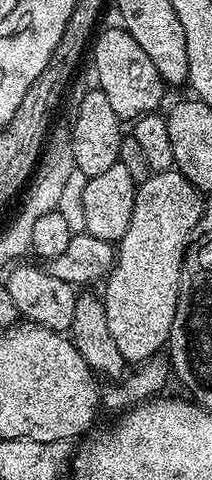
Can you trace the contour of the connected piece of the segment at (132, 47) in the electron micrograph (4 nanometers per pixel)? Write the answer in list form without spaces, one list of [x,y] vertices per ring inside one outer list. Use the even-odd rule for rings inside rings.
[[[114,25],[104,31],[96,32],[91,43],[91,59],[93,55],[93,67],[97,70],[96,86],[103,93],[107,93],[107,101],[111,109],[123,121],[132,121],[144,115],[154,114],[157,107],[165,99],[167,85],[159,77],[159,69],[143,53],[143,48],[135,42],[135,37],[127,33],[124,27]]]

